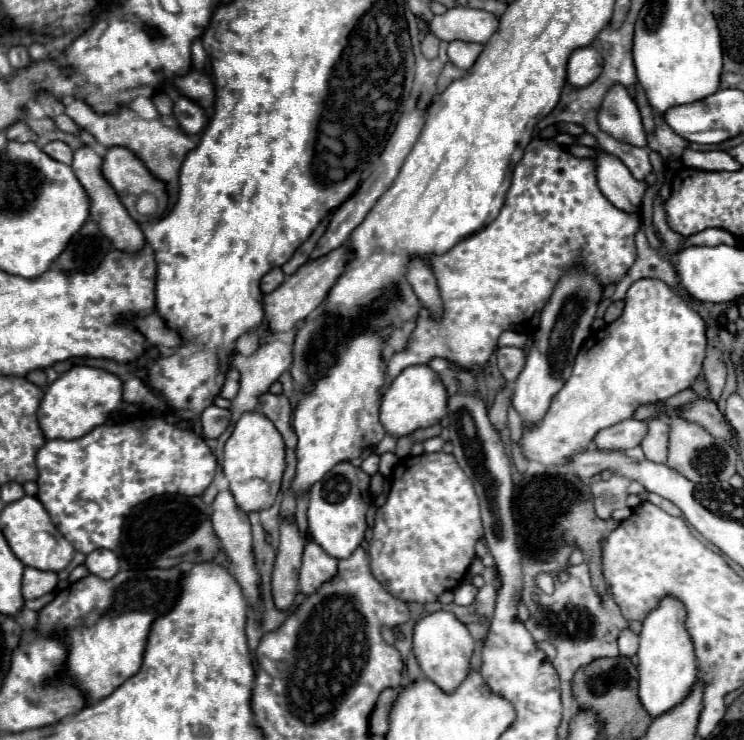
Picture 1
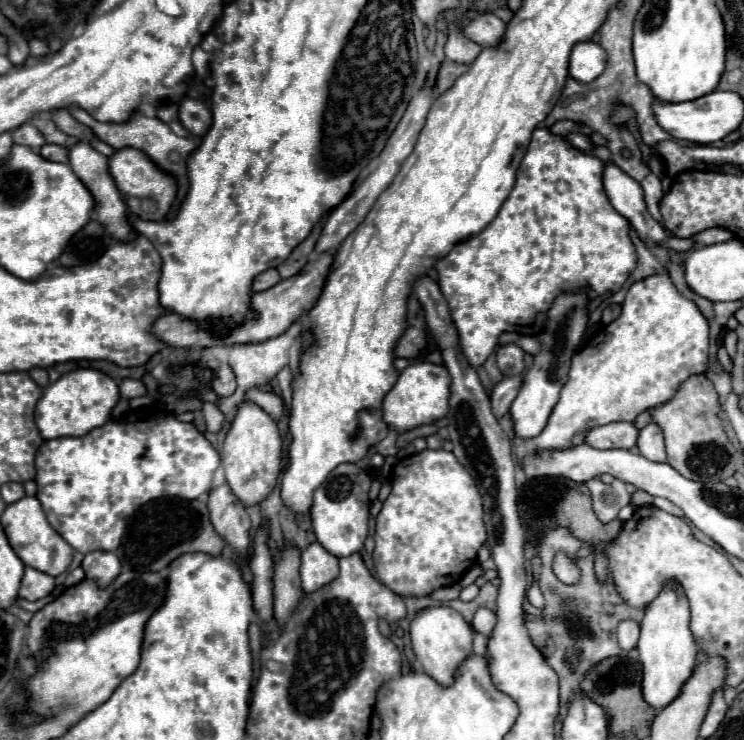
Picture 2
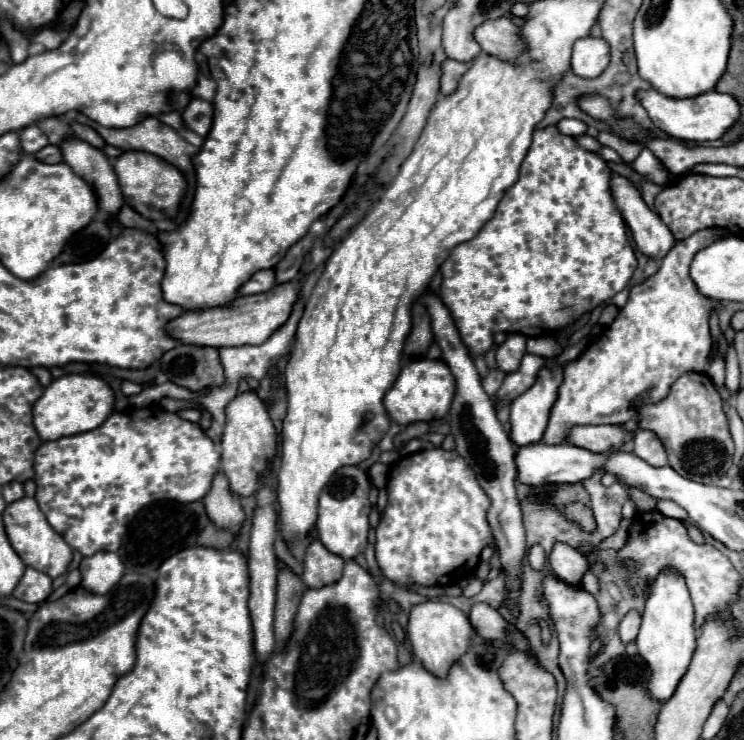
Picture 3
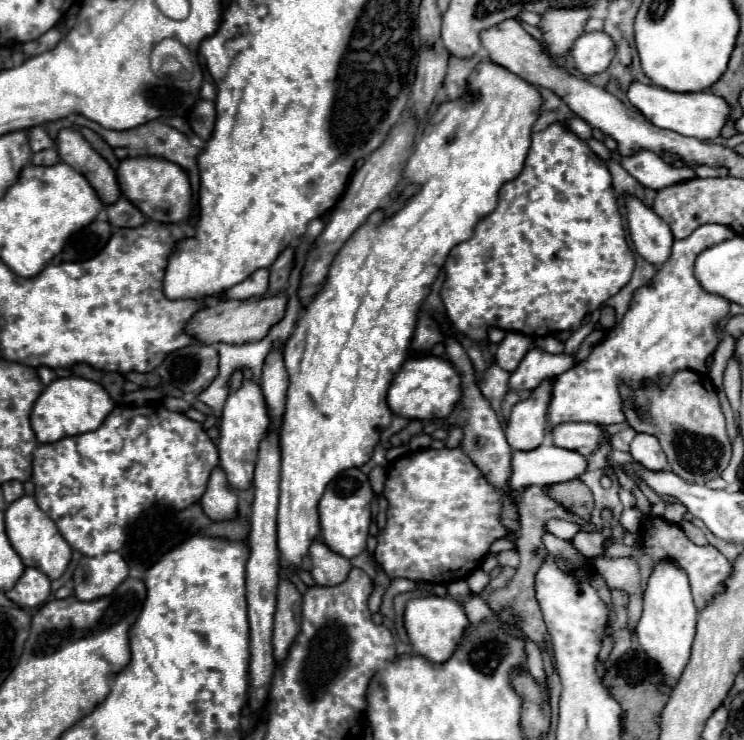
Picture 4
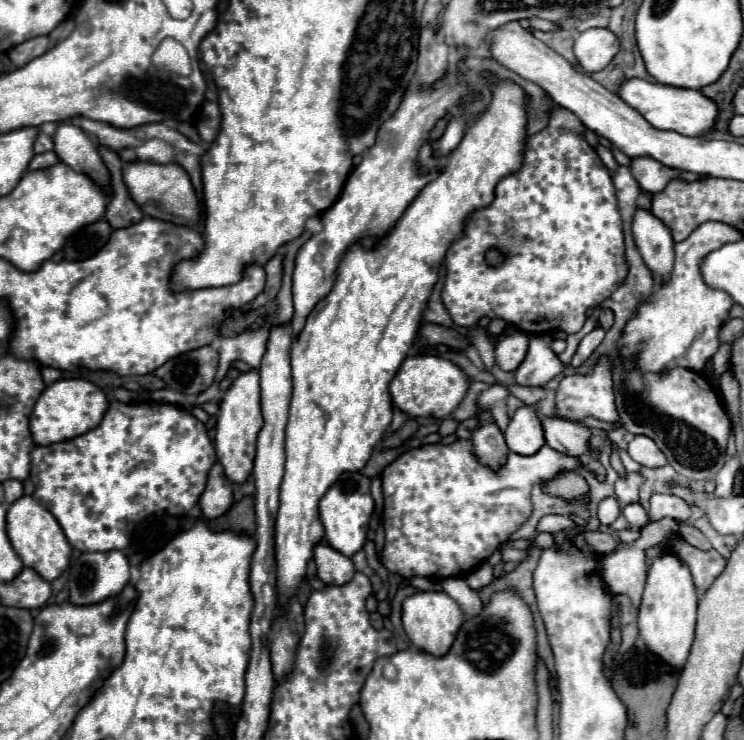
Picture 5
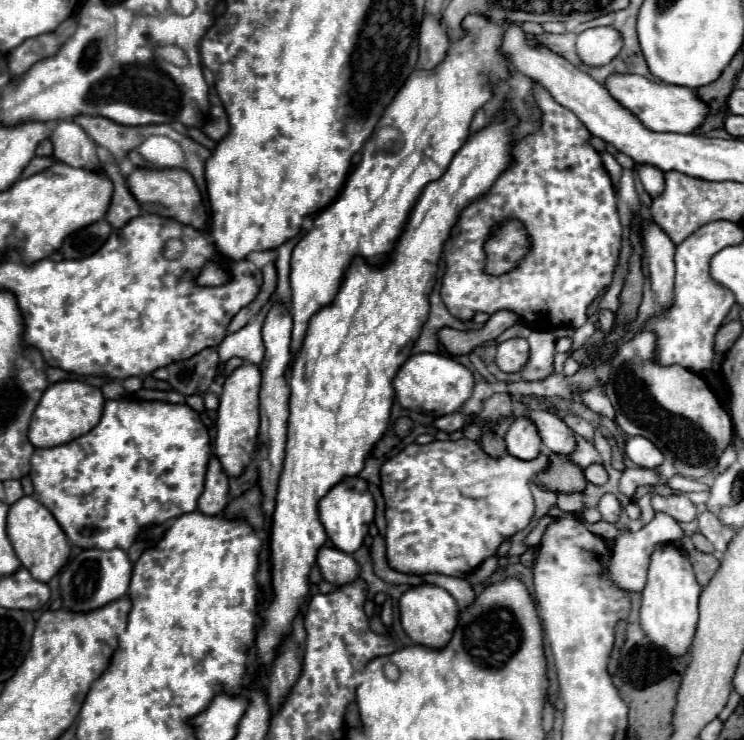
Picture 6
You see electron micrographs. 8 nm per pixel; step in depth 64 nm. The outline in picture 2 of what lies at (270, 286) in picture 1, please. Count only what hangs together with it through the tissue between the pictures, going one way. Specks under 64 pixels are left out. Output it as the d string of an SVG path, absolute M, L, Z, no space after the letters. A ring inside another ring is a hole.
M270 268L270 270L266 270L266 272L262 272L262 274L258 274L258 276L254 278L254 282L252 282L252 292L264 292L264 290L268 290L270 286L274 286L274 284L278 284L278 282L280 282L278 270L276 270L276 268Z

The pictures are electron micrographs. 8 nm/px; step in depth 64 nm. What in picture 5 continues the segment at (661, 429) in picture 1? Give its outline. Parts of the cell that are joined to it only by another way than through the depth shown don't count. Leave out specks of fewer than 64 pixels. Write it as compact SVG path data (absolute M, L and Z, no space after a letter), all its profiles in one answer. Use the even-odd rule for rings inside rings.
M634 436L634 440L628 444L628 454L634 462L646 468L658 468L666 464L666 456L658 450L656 442L646 436Z

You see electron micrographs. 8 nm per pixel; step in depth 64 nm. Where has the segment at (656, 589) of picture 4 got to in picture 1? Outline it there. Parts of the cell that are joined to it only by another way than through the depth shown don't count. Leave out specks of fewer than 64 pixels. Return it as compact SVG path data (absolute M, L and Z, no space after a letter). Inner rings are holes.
M674 596L662 598L658 606L644 618L638 648L640 672L640 702L652 718L664 714L686 698L698 678L698 662L694 658L694 644L686 630L686 610Z

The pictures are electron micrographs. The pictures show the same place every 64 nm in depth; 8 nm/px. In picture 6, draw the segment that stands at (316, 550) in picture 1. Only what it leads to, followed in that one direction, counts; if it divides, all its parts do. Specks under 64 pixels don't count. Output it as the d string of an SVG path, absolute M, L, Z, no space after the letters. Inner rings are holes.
M322 546L320 552L318 552L318 560L316 562L320 566L322 576L334 586L350 584L350 582L354 582L360 576L358 562L350 554L342 552L338 548Z

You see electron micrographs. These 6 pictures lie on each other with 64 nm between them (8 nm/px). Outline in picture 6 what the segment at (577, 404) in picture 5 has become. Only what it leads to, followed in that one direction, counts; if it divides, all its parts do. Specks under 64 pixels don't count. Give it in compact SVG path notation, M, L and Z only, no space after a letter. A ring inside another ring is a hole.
M598 386L592 388L590 392L584 392L582 398L584 398L584 404L586 404L592 412L596 412L596 414L600 414L600 416L606 416L606 418L614 418L614 408L612 408L610 400L606 398L606 394L604 394Z

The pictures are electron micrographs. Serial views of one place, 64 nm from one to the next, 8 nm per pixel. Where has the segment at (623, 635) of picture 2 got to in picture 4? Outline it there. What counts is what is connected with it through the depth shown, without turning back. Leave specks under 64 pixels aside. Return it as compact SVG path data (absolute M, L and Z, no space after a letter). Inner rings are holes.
M594 558L596 572L604 578L610 590L622 590L630 596L628 626L634 628L642 614L642 590L640 590L640 566L636 558Z

